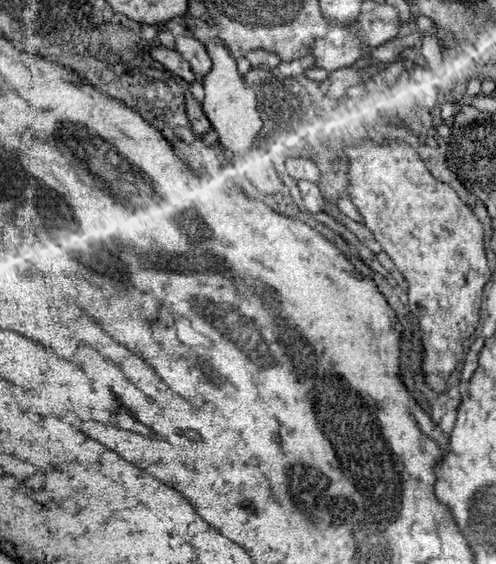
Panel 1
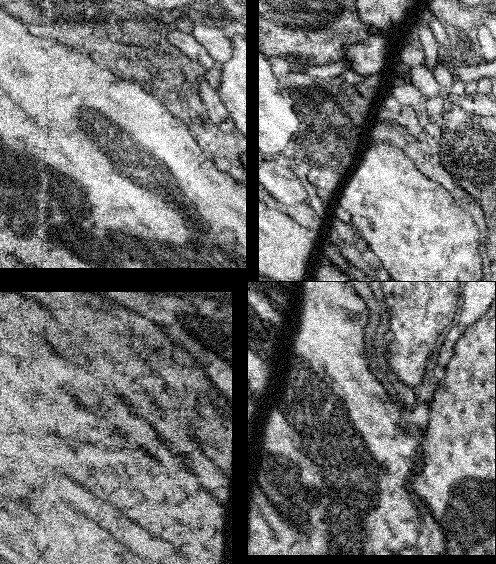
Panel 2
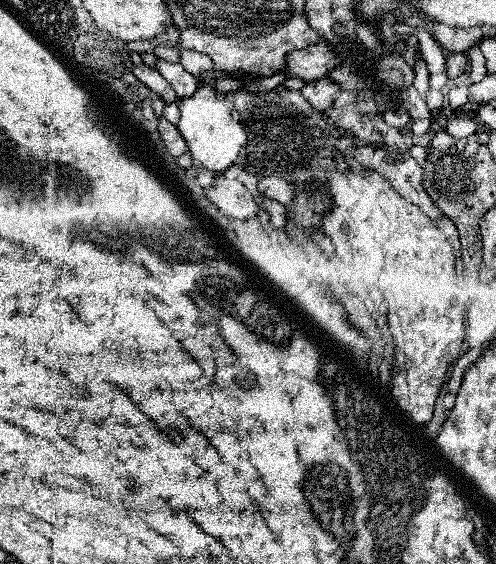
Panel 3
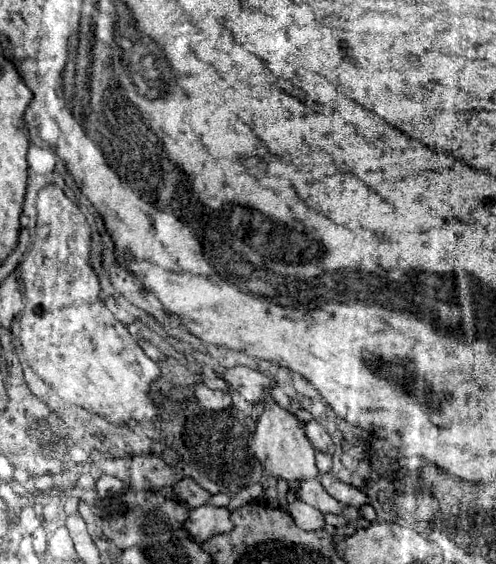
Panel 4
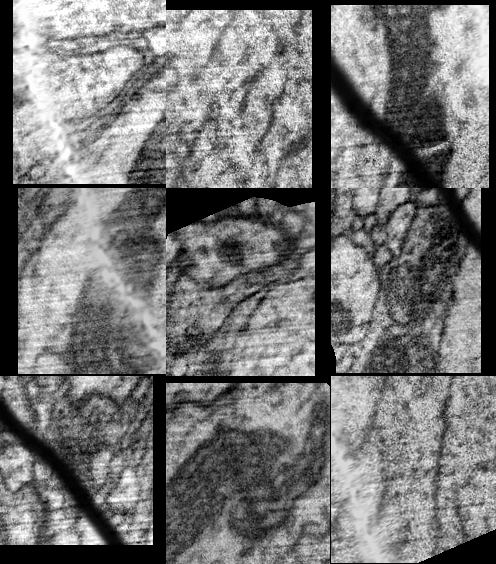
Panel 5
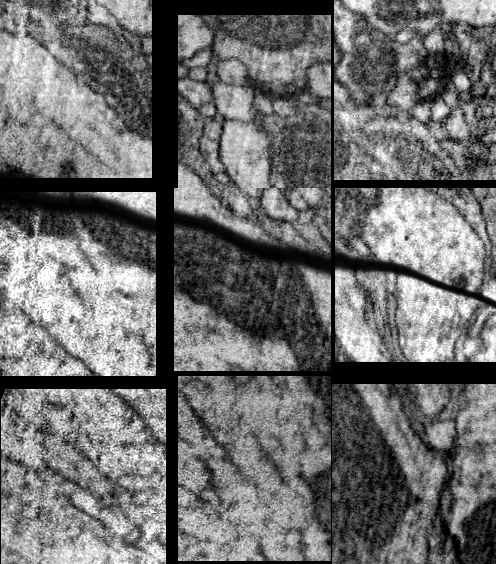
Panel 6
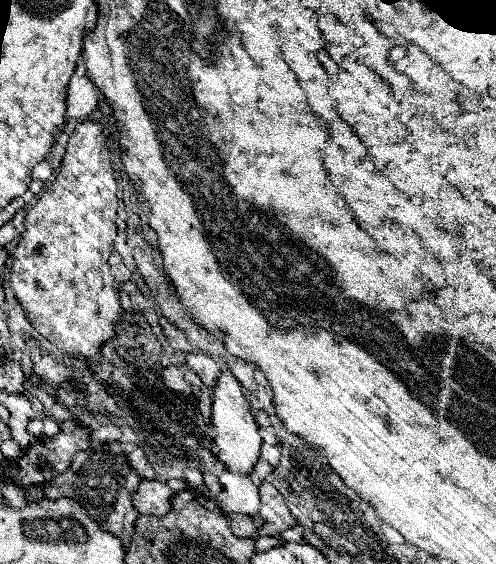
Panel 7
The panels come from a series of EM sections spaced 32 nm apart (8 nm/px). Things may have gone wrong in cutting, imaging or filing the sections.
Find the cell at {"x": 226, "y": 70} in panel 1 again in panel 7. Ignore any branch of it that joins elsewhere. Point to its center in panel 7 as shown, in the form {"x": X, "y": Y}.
{"x": 238, "y": 439}

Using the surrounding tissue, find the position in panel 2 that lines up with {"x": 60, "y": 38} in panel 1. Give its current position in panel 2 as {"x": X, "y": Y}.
{"x": 78, "y": 24}

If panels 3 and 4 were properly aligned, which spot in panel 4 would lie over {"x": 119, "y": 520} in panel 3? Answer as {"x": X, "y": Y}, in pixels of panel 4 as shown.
{"x": 352, "y": 16}

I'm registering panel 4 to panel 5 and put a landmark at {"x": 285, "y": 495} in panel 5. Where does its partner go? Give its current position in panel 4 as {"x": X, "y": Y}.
{"x": 136, "y": 38}

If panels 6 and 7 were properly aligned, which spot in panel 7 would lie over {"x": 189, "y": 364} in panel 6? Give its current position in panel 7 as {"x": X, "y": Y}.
{"x": 332, "y": 190}

